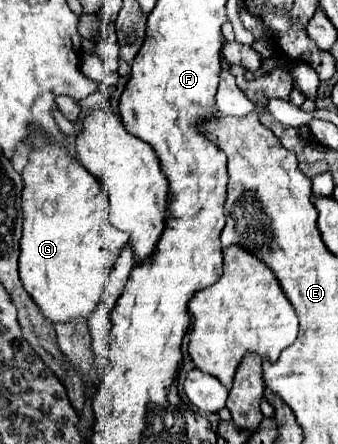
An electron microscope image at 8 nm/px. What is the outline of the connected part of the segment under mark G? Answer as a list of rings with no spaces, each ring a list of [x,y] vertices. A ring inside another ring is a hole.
[[[37,133],[32,147],[28,164],[22,170],[24,230],[20,240],[20,280],[52,324],[88,322],[104,296],[120,250],[130,238],[108,222],[108,200],[102,184],[66,152],[64,144],[50,142]]]

